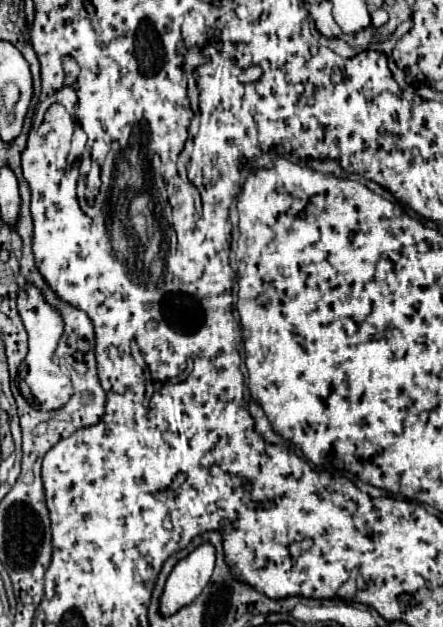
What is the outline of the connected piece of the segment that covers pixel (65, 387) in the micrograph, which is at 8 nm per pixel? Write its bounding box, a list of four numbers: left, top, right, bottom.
[17,284,71,410]

